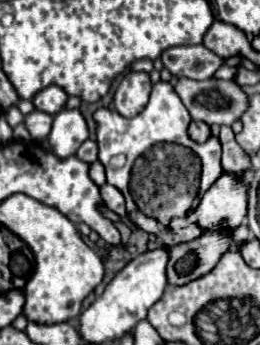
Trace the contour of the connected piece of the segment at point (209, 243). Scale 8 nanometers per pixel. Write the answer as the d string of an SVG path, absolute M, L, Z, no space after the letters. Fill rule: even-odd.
M206 232L202 234L200 238L188 242L188 244L178 244L174 248L168 248L168 268L166 268L166 276L168 276L168 284L174 284L174 286L182 286L198 276L204 276L208 274L220 260L220 256L232 246L234 238L232 236L224 236L224 232ZM188 252L196 252L198 254L198 266L186 274L186 276L180 276L176 274L174 266L180 258L184 258Z

